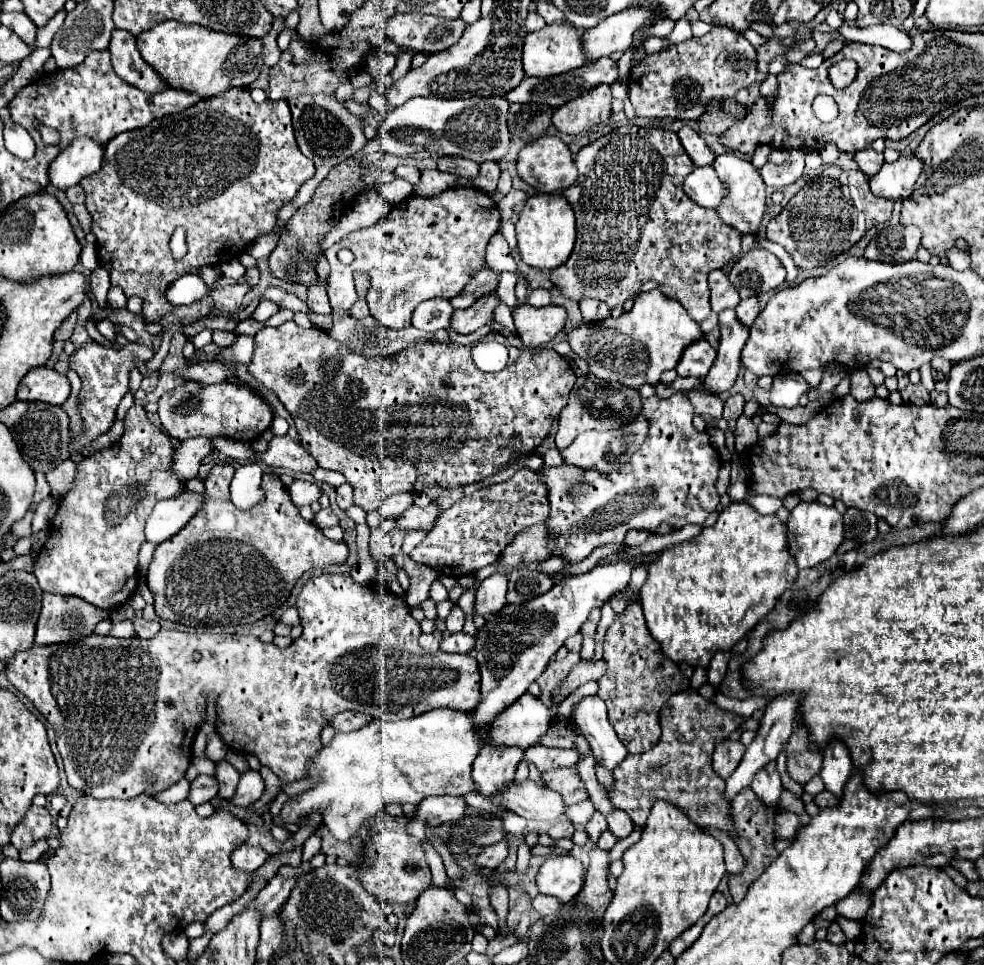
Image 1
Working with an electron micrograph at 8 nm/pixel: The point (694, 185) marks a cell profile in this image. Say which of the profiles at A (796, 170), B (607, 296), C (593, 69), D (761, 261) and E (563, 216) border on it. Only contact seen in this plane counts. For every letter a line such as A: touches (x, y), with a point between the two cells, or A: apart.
A: apart
B: touches (690, 197)
C: apart
D: apart
E: apart

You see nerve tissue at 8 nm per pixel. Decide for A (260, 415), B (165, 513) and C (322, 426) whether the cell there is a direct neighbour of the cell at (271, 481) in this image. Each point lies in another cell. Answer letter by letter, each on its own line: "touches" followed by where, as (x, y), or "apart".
A: apart
B: touches (184, 525)
C: apart

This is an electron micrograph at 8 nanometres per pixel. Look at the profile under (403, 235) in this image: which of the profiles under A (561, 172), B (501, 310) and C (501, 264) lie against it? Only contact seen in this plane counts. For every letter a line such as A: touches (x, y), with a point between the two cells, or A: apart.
A: apart
B: apart
C: touches (486, 247)

